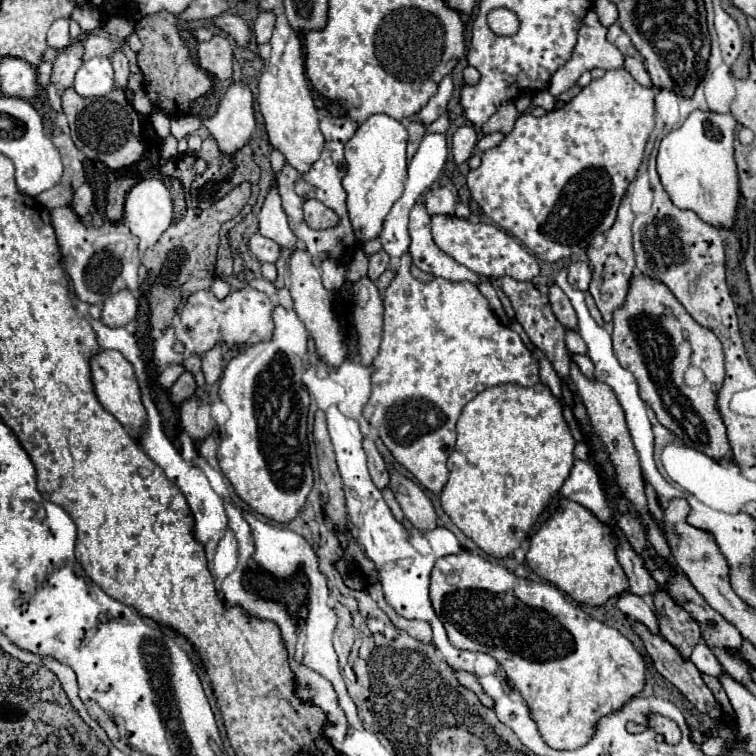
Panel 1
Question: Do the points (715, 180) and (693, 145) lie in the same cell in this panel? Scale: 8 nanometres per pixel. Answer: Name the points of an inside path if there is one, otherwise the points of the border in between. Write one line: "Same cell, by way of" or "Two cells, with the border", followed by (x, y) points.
Same cell, by way of (701, 163)

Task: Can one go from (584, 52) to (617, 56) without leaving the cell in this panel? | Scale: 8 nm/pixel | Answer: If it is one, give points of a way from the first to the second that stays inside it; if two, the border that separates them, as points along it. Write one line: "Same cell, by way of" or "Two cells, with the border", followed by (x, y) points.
Same cell, by way of (600, 54)

